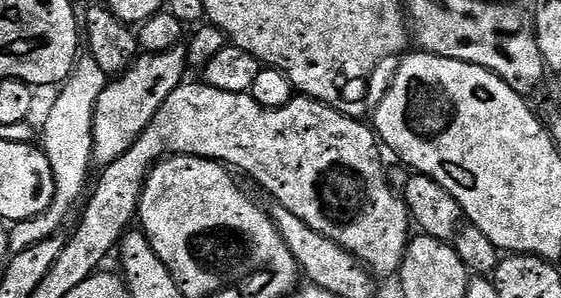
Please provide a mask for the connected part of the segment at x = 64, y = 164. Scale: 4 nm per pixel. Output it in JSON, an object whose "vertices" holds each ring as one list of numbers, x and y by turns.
{"vertices":[[89,54,80,56,70,76,60,86,41,129,41,147,49,159,50,169,53,171,54,199,50,207,41,214,41,221,37,221,35,237,49,238,60,232,63,219,73,209,77,200,82,200,86,192,89,167,92,168,92,117,97,99,107,85,109,77,102,71,97,61]]}

